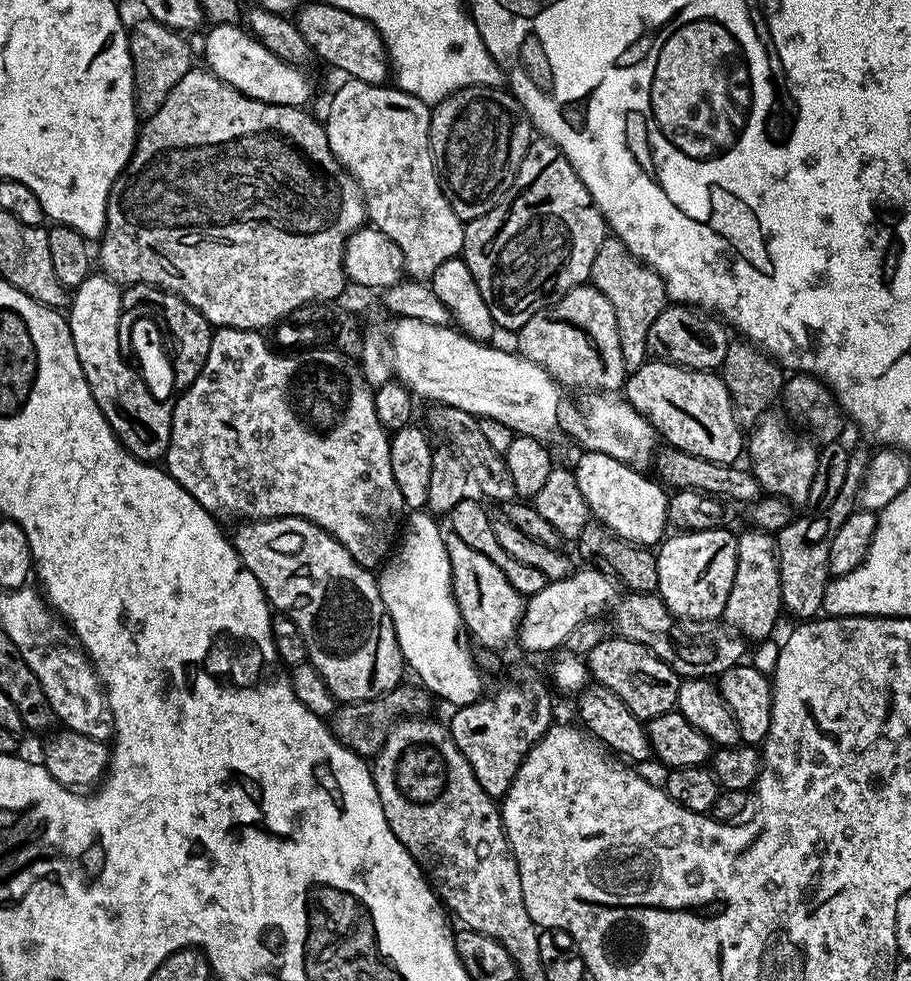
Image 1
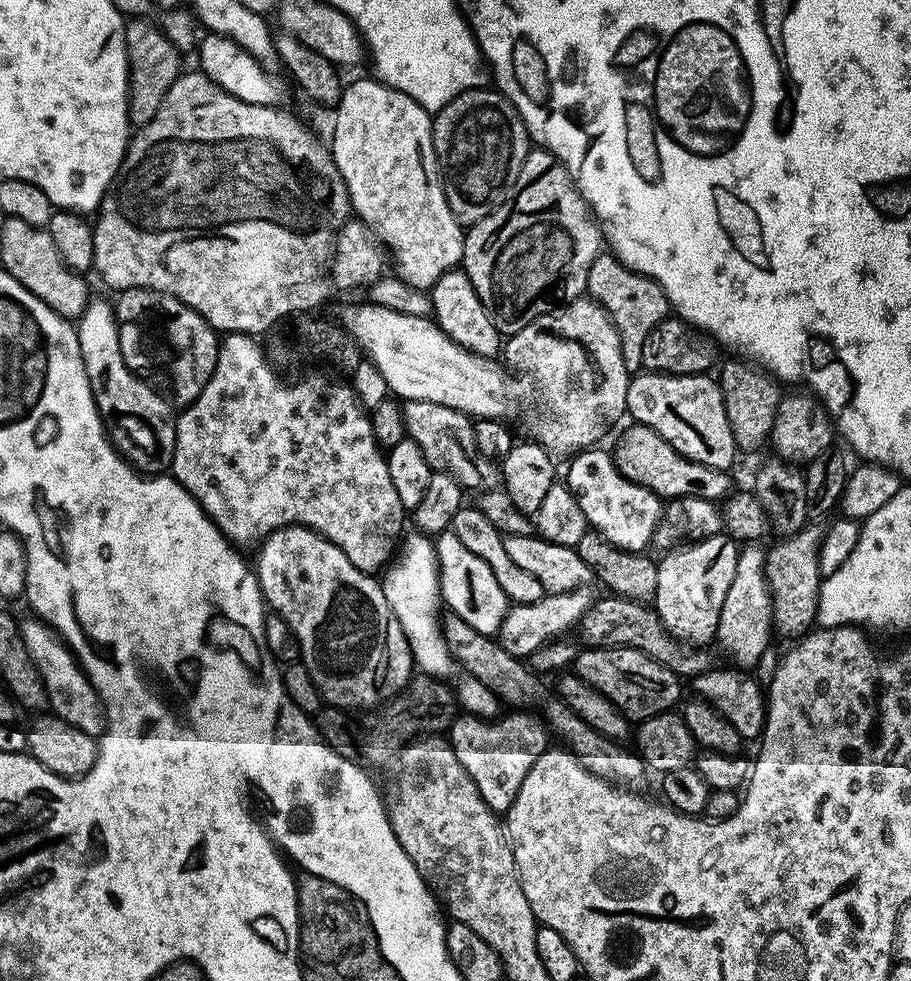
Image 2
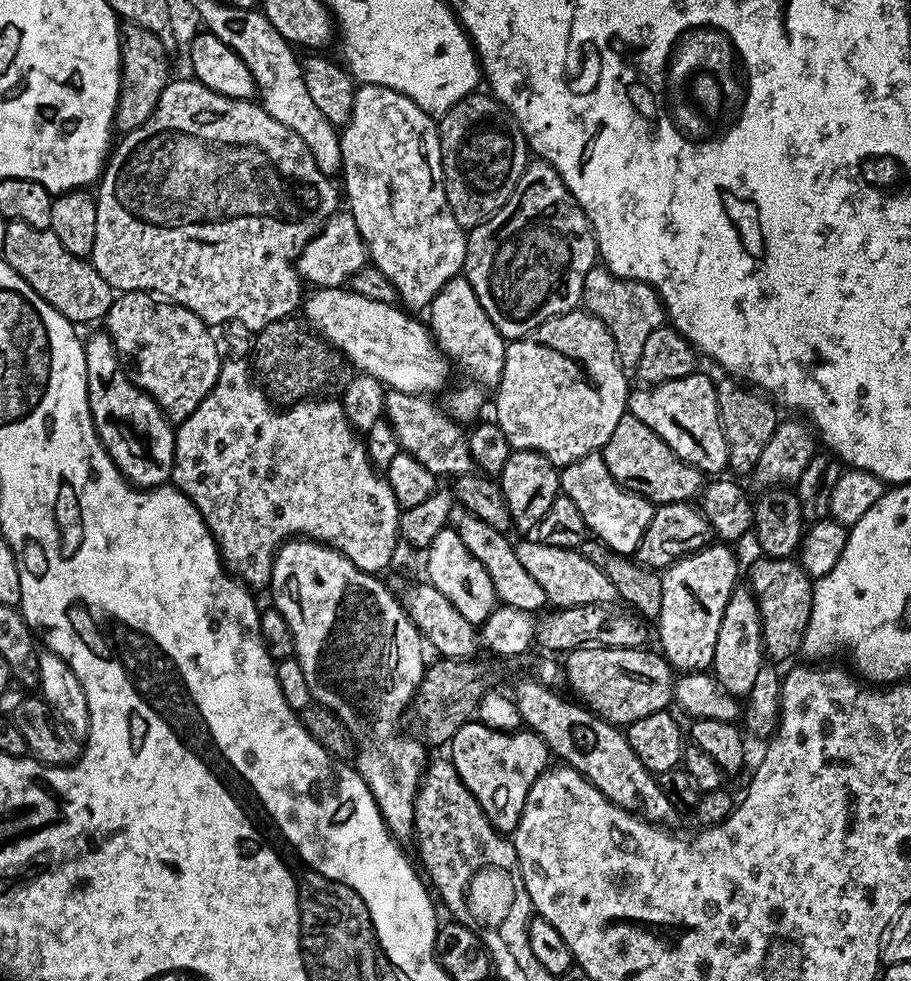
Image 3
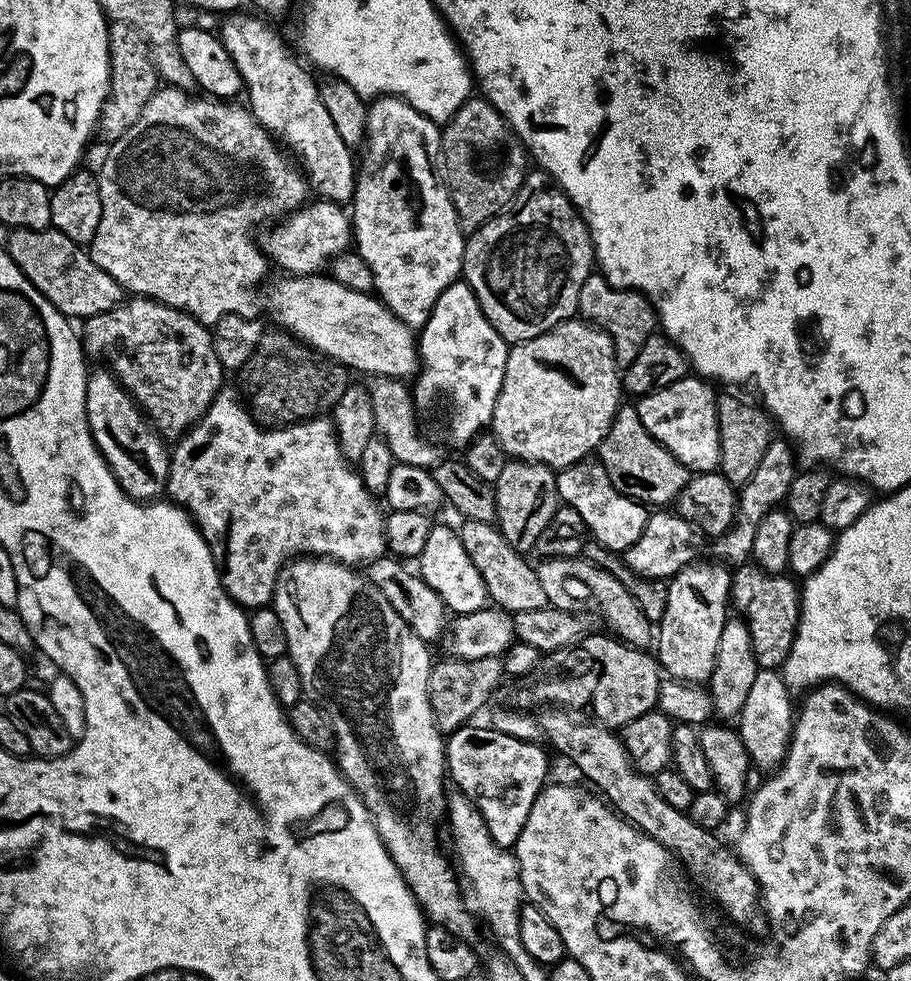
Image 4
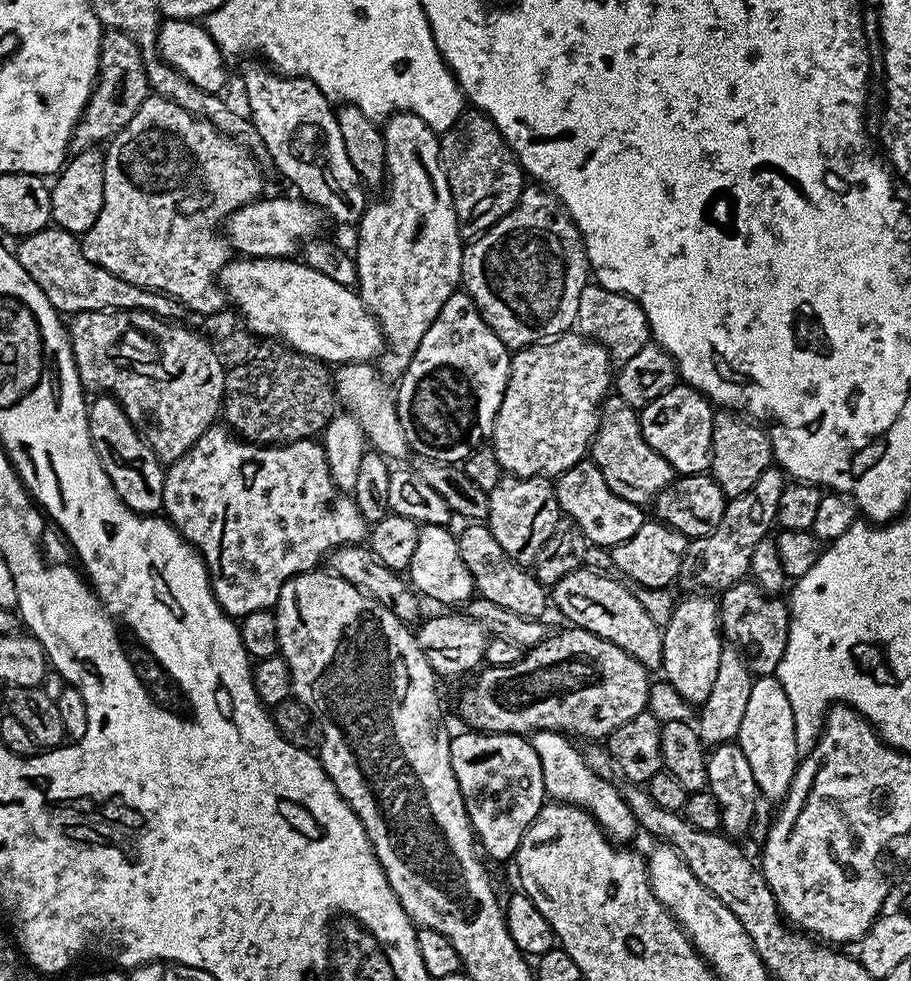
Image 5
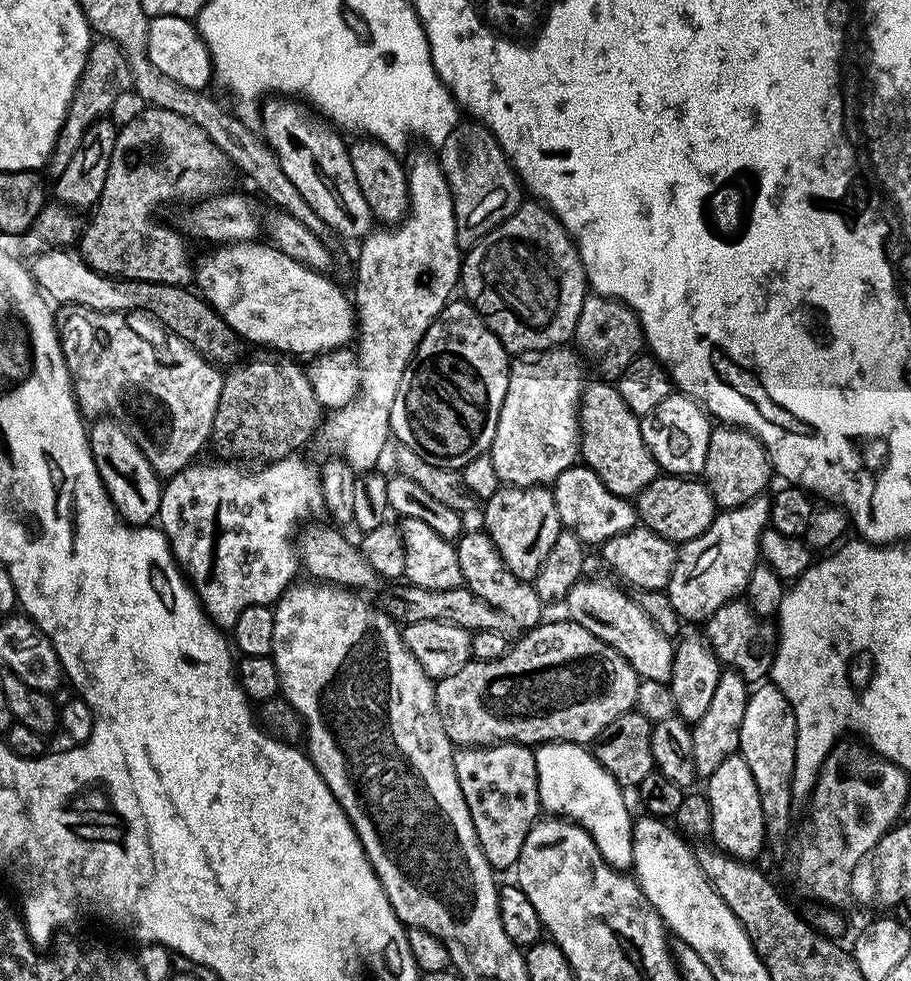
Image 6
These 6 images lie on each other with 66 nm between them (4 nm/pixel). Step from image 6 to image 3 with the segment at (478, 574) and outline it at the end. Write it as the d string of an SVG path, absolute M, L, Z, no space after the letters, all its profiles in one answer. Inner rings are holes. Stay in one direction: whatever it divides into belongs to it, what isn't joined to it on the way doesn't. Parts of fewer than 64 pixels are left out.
M464 514L461 517L461 520L455 521L454 524L456 533L462 538L462 546L466 546L466 550L470 550L470 554L478 558L478 562L482 562L486 574L490 574L490 582L494 584L497 601L501 605L527 613L539 613L549 603L548 595L546 590L542 590L542 586L538 586L538 582L534 582L534 578L530 578L530 574L526 574L522 562L518 562L513 541L508 541L504 532L494 530L494 526L482 522L482 518L471 514Z

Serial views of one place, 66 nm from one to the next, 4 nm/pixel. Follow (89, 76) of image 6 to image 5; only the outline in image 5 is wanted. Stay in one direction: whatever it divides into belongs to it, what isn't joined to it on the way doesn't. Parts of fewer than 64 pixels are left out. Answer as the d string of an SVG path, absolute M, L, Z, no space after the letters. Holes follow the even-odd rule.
M104 28L100 34L96 83L92 85L90 98L68 142L69 153L75 154L87 148L95 148L103 145L109 138L117 136L130 122L130 118L138 114L138 106L142 106L142 102L149 95L142 54L134 38L117 28Z

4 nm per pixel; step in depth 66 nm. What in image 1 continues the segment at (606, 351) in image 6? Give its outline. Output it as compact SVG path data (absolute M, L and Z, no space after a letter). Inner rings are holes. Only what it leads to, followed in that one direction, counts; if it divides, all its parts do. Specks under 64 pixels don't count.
M605 235L598 254L594 254L594 266L590 283L614 306L614 318L618 322L618 342L622 346L622 362L625 373L641 368L649 359L646 334L654 326L654 318L662 314L669 303L664 280L649 266L643 264L617 236Z

